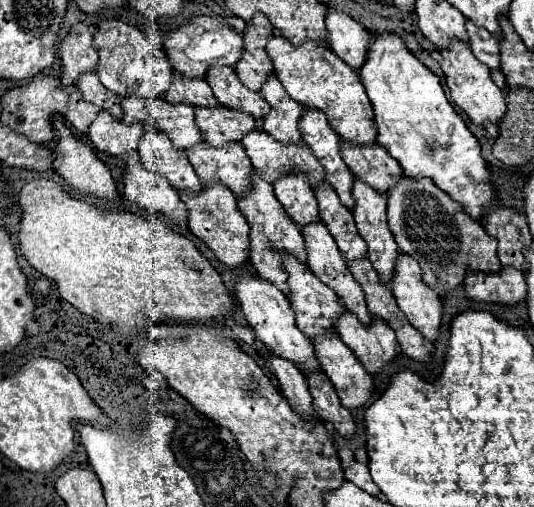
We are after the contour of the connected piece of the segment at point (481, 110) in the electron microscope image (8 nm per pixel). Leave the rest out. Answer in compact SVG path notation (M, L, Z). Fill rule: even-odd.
M451 39L447 49L437 49L433 55L441 63L447 87L451 91L451 99L471 117L473 123L477 123L477 125L483 125L485 121L497 123L503 117L505 99L501 95L501 89L493 83L489 69L481 61L477 61L477 57L471 53L471 47L465 41Z

